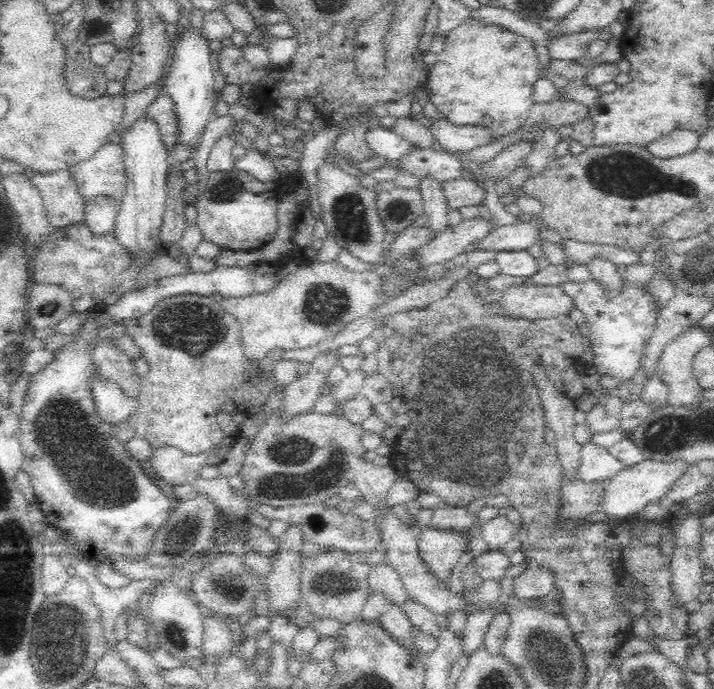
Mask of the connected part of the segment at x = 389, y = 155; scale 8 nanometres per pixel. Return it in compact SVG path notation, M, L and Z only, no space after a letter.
M374 126L367 139L368 145L376 151L376 156L381 156L387 161L404 158L404 155L410 154L417 147L390 127Z

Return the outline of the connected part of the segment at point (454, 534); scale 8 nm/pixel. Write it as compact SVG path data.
M424 526L418 542L420 557L430 573L448 583L459 558L468 550L470 536L458 529L437 529Z

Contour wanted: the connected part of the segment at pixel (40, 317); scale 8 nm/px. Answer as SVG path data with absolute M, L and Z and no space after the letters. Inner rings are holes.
M32 283L27 294L26 323L35 330L53 329L74 313L72 292L60 284Z

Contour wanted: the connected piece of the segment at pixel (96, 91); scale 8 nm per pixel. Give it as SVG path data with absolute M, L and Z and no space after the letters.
M76 40L65 51L64 80L71 93L87 99L106 95L106 73L103 66L90 59L91 46Z

